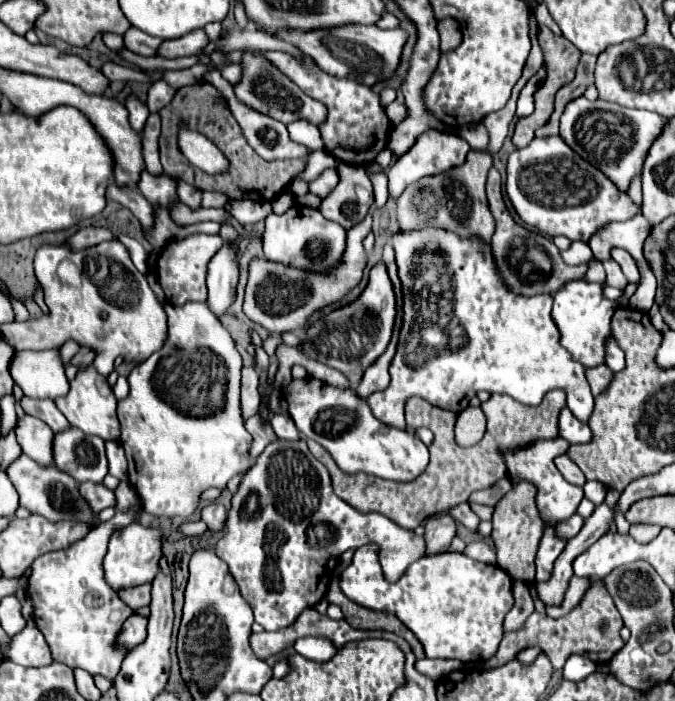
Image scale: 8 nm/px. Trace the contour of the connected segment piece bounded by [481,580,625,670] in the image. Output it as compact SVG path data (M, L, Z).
M593 580L591 588L585 592L583 600L569 614L555 620L555 618L551 618L547 614L533 612L521 630L509 632L509 634L503 636L497 654L493 658L485 660L481 666L483 668L497 668L497 666L505 664L507 660L513 660L517 656L517 652L521 652L521 650L525 650L529 646L541 648L547 654L547 658L551 660L553 670L561 670L565 660L569 656L573 656L573 654L589 656L589 654L595 652L595 662L603 664L603 662L609 662L615 656L615 652L625 646L625 640L619 634L621 628L623 628L621 614L617 612L609 592L605 592L603 580Z

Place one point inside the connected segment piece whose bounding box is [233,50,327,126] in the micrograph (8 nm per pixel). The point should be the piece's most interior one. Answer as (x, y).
(263, 87)

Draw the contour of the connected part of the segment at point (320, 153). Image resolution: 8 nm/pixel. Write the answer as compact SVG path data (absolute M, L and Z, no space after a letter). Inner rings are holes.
M317 150L317 152L311 152L309 158L307 158L307 168L303 174L299 174L297 178L305 180L305 182L311 182L315 180L323 170L327 168L335 168L337 166L337 160L333 160L331 156L325 154L325 150Z

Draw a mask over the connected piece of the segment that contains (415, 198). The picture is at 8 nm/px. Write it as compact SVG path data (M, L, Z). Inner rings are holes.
M471 150L463 166L409 184L405 192L397 198L399 232L433 226L433 228L445 228L449 232L455 232L461 238L477 236L483 244L489 244L495 232L495 222L489 212L487 194L485 194L487 172L491 170L491 166L493 166L493 158L487 152Z

